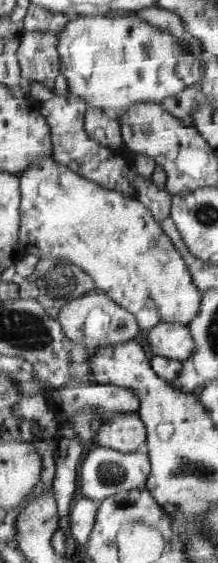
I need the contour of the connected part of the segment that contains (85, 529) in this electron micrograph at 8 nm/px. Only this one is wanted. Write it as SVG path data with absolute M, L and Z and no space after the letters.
M83 497L74 503L71 509L71 534L81 547L89 543L98 521L98 513L99 503L95 500Z

